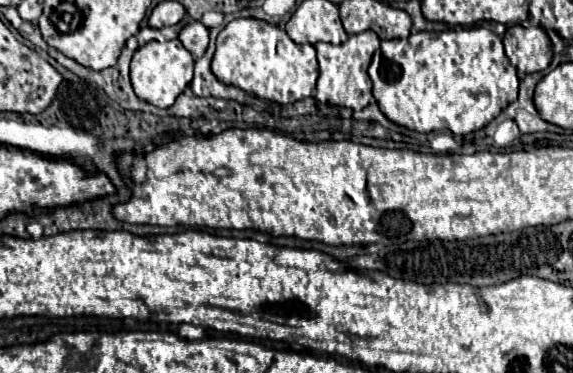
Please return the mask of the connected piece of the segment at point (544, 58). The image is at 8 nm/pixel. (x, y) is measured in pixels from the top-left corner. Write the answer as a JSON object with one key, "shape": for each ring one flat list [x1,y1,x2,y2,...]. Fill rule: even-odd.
{"shape":[[507,27,503,45,509,61,523,75,543,71,551,63,551,41,541,27]]}

